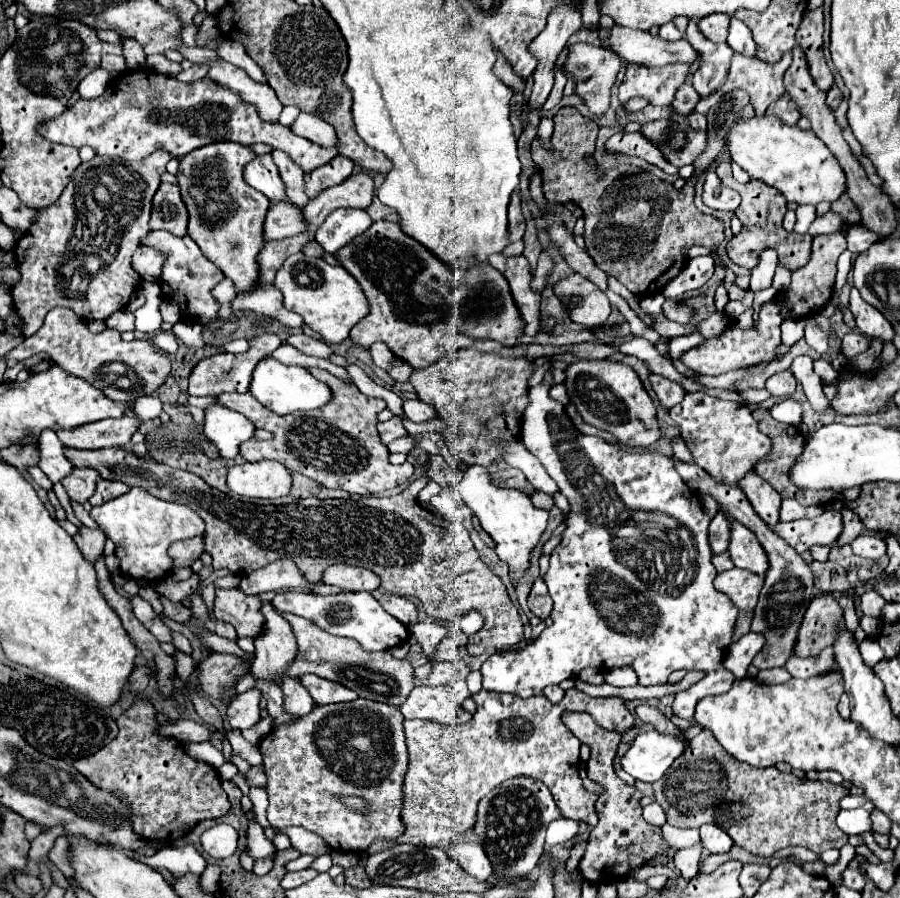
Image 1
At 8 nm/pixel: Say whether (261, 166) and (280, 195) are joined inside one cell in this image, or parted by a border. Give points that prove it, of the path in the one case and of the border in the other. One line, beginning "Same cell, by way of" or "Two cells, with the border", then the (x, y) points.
Same cell, by way of (264, 181)

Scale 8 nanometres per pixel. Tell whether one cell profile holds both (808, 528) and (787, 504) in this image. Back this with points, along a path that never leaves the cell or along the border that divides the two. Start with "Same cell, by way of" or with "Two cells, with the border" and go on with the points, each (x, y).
Two cells, with the border (779, 522), (790, 522), (798, 519), (819, 517), (825, 510)

